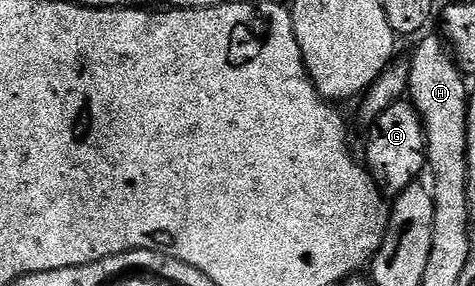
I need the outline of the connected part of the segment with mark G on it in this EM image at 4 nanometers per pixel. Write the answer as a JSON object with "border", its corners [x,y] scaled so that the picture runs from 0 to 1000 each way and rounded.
{"border":[[[846,350],[823,364],[815,392],[806,392],[787,427],[775,430],[777,472],[768,483],[768,542],[764,563],[777,605],[794,633],[804,682],[834,685],[846,678],[861,650],[880,633],[878,622],[899,594],[895,545],[895,451],[886,430],[882,392],[867,357]]]}

